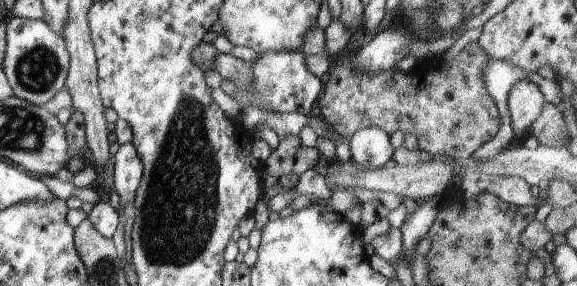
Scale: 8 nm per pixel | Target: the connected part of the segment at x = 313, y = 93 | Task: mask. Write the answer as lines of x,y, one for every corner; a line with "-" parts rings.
266,51
252,65
252,85
247,90
238,90
235,100
241,111
247,106
256,105
263,110
290,114
299,112
311,116
311,108
318,101
324,82
313,75
305,61
306,54
301,51

